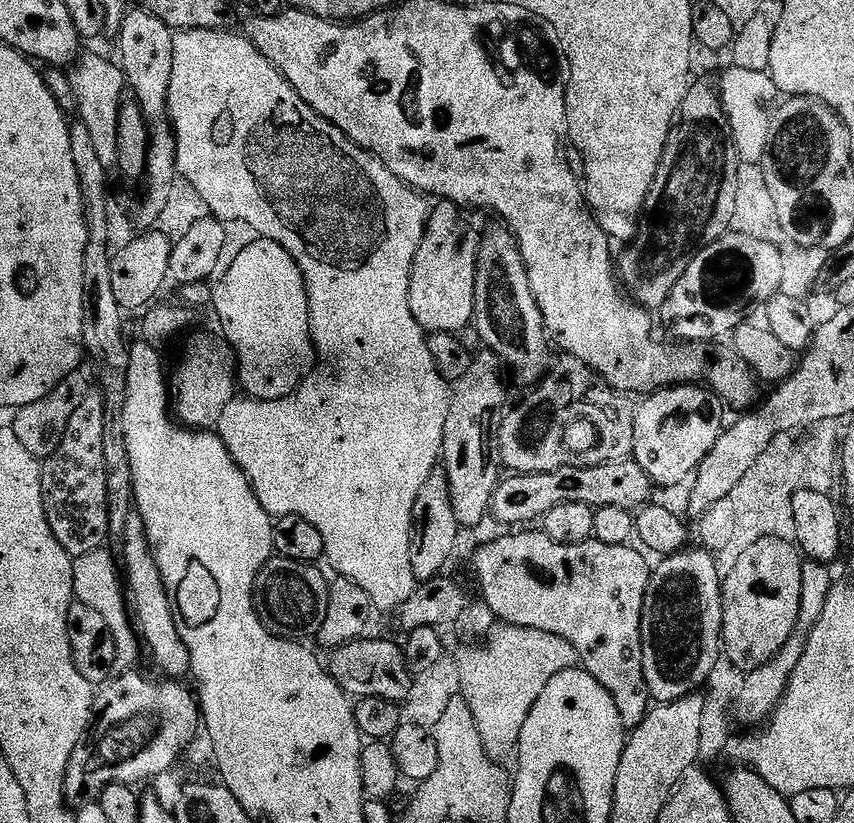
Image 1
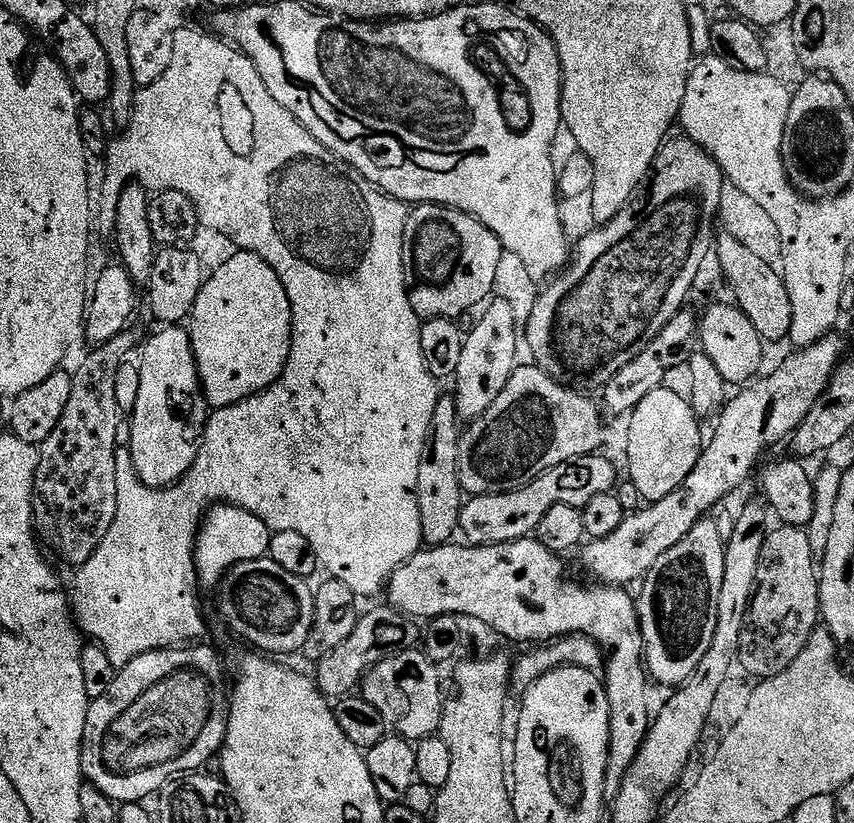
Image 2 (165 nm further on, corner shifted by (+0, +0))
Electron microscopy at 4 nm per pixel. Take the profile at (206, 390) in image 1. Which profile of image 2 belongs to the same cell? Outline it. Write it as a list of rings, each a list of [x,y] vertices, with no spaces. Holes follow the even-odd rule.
[[[181,325],[161,327],[149,341],[143,343],[142,356],[138,359],[140,377],[138,378],[138,394],[134,402],[134,410],[130,413],[132,432],[128,436],[126,447],[134,462],[134,470],[138,478],[151,488],[170,488],[178,484],[180,479],[194,466],[198,458],[200,443],[208,425],[210,405],[204,397],[204,388],[200,385],[198,366],[193,354],[191,333]]]

